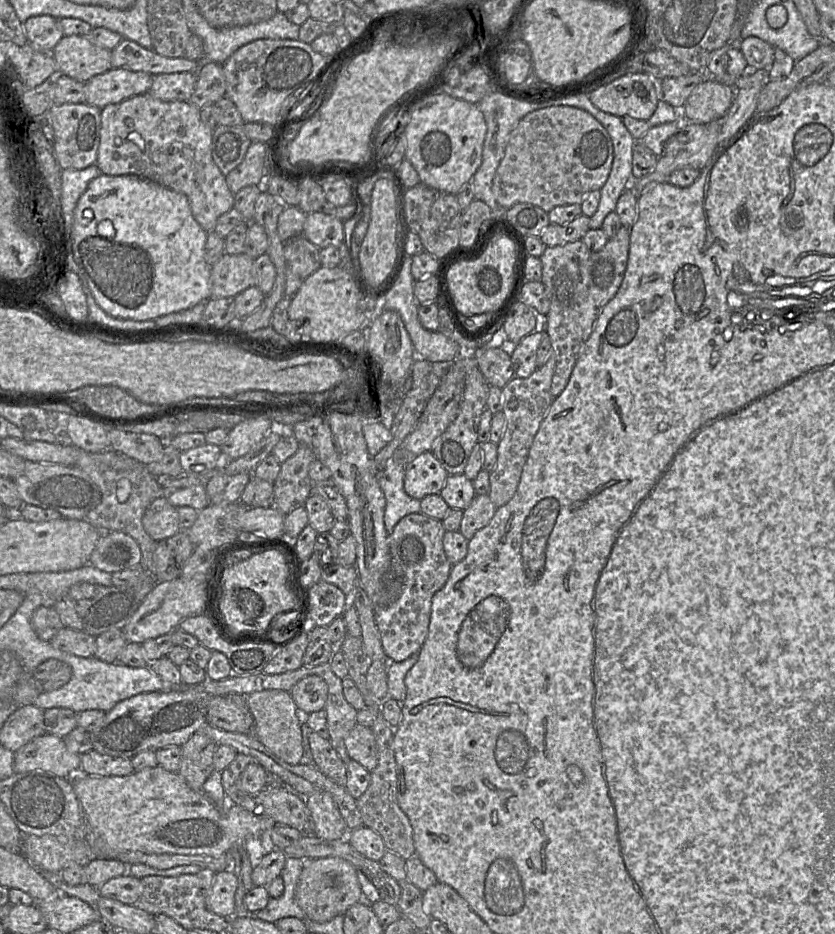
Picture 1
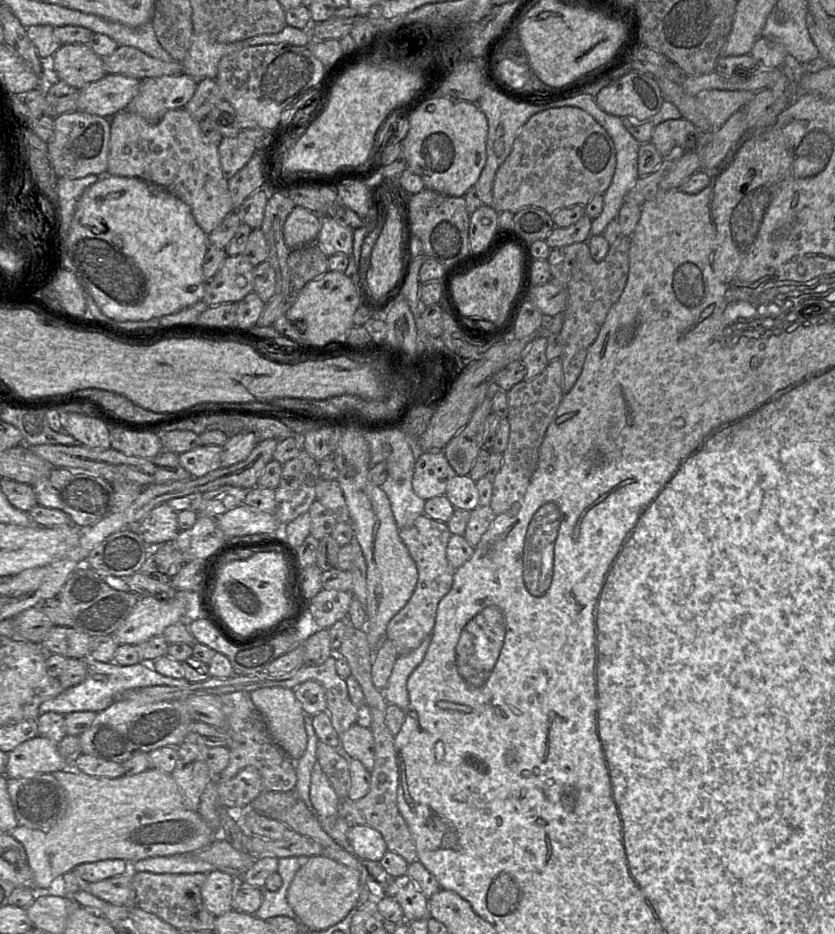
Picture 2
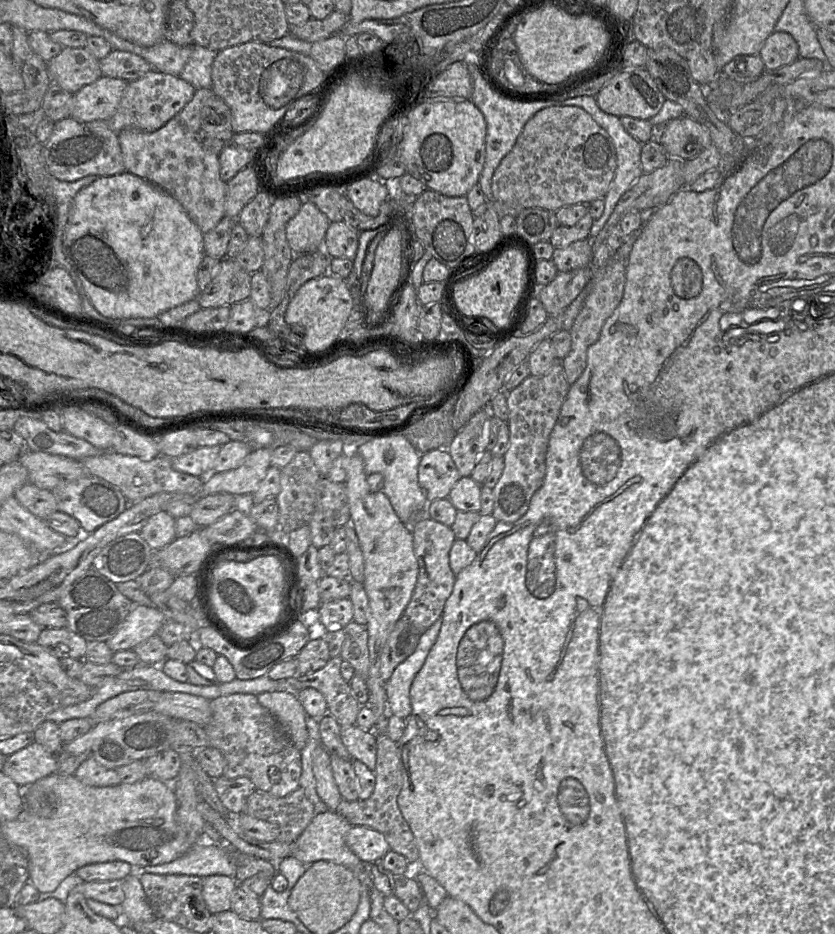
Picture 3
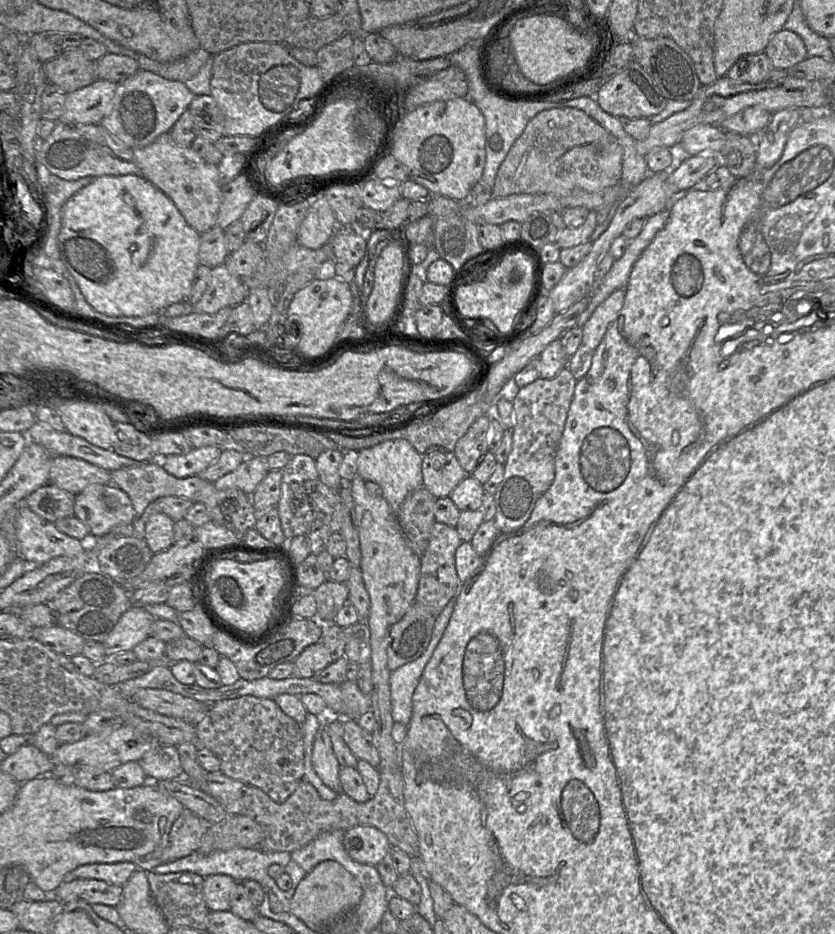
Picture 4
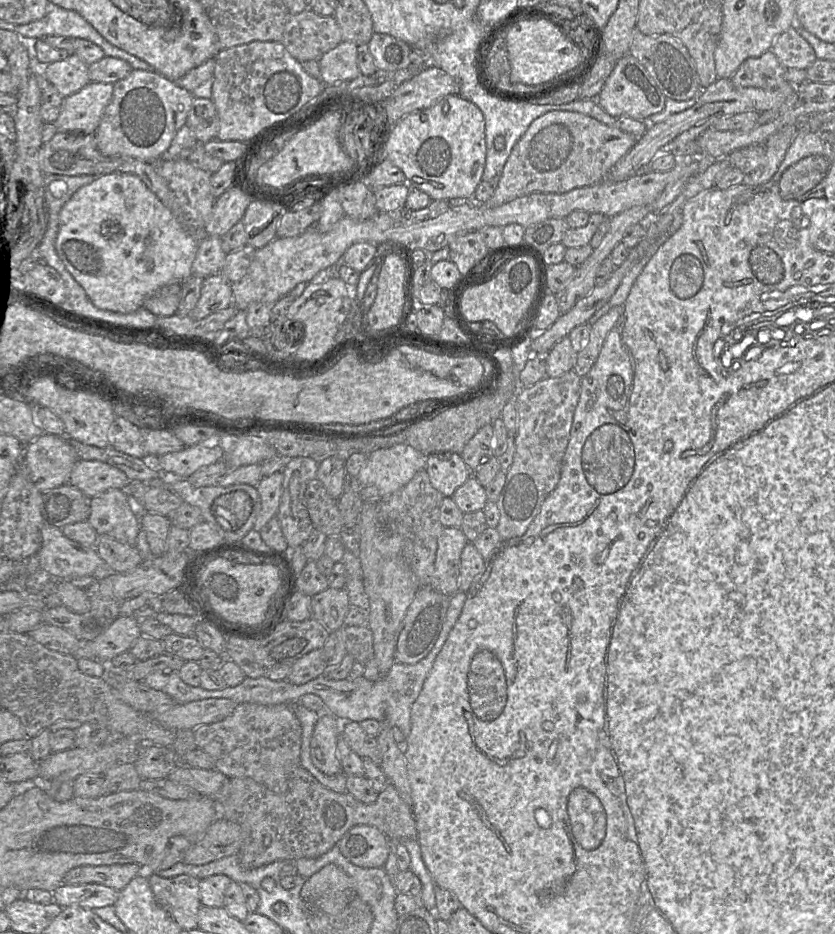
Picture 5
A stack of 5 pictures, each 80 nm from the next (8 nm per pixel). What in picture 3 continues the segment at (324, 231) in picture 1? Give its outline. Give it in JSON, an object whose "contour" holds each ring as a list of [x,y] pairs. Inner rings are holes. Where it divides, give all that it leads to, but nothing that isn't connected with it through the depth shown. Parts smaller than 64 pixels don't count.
{"contour":[[[344,221],[330,222],[326,231],[323,249],[330,258],[353,260],[358,249],[360,231]]]}

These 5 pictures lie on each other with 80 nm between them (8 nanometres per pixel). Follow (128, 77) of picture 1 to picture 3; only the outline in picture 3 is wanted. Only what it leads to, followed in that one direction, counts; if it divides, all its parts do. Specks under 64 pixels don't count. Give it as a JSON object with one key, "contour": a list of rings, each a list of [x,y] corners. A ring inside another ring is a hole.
{"contour":[[[101,76],[72,97],[71,116],[77,121],[108,120],[117,111],[128,82]]]}

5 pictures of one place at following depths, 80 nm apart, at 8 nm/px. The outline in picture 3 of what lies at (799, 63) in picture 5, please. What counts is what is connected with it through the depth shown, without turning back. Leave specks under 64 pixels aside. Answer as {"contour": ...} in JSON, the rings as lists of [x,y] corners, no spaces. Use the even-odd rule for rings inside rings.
{"contour":[[[774,31],[765,40],[759,56],[766,71],[774,70],[799,58],[798,44],[789,33]]]}

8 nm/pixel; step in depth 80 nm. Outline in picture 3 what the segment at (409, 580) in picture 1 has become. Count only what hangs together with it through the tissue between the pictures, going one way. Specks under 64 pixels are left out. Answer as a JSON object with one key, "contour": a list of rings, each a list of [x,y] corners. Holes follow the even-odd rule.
{"contour":[[[431,518],[417,522],[411,528],[411,533],[418,563],[418,577],[412,597],[403,615],[407,617],[418,634],[423,634],[441,617],[445,602],[453,590],[455,574],[449,564],[449,552],[456,537],[449,526]]]}

